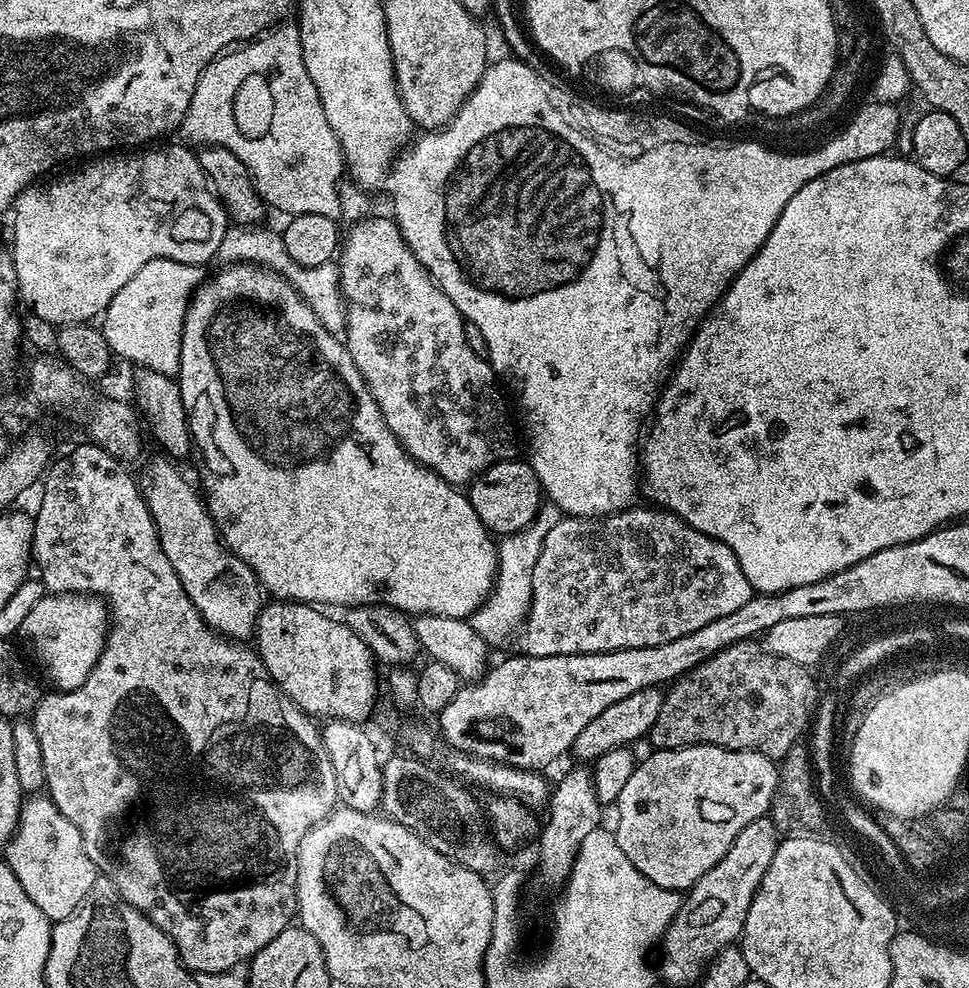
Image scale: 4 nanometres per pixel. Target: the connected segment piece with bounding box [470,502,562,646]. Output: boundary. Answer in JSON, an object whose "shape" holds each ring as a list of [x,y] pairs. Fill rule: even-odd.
{"shape":[[[551,502],[541,503],[538,514],[522,530],[503,537],[496,549],[496,580],[492,583],[492,592],[480,603],[480,608],[470,618],[474,634],[490,646],[496,646],[503,640],[517,635],[532,605],[532,587],[534,586],[534,565],[538,563],[538,554],[542,554],[542,542],[562,518],[560,507]]]}

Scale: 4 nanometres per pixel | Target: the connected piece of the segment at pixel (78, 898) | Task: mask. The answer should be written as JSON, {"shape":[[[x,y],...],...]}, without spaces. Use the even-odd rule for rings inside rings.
{"shape":[[[32,794],[23,801],[20,821],[6,849],[6,859],[10,870],[14,870],[14,878],[22,882],[22,890],[30,894],[34,906],[53,922],[75,915],[93,895],[97,866],[86,854],[78,826],[74,826],[47,795]]]}

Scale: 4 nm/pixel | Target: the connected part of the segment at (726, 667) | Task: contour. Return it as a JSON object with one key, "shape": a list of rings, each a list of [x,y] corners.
{"shape":[[[741,642],[739,644],[731,644],[729,648],[722,649],[710,657],[706,662],[702,662],[697,668],[692,669],[686,676],[680,677],[664,692],[664,701],[662,702],[662,710],[658,710],[658,722],[654,722],[650,733],[650,741],[652,740],[652,748],[663,750],[665,748],[689,748],[695,744],[709,744],[710,746],[718,746],[726,750],[734,750],[735,752],[757,752],[770,759],[784,752],[785,748],[795,739],[796,733],[801,733],[810,728],[813,723],[814,713],[817,708],[818,693],[812,688],[812,683],[808,681],[806,667],[799,669],[792,667],[792,664],[785,663],[774,654],[764,651],[763,647],[756,642]]]}

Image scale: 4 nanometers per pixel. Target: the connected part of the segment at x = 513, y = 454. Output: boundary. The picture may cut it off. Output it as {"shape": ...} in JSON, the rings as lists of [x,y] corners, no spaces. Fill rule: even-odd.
{"shape":[[[372,214],[365,220],[353,223],[348,228],[349,232],[346,232],[343,237],[342,247],[338,252],[340,290],[346,305],[342,339],[348,348],[350,358],[354,358],[354,366],[358,366],[370,394],[374,394],[374,402],[378,402],[378,410],[382,410],[382,418],[386,418],[386,426],[390,426],[394,438],[403,446],[406,454],[410,454],[410,458],[414,458],[422,466],[429,468],[431,472],[438,474],[447,484],[467,486],[476,477],[483,474],[491,464],[517,459],[516,432],[512,429],[511,418],[504,413],[504,400],[500,397],[499,390],[496,389],[497,373],[493,372],[491,364],[485,357],[474,354],[474,350],[470,350],[470,346],[466,343],[464,315],[460,313],[458,306],[454,306],[454,302],[450,302],[450,298],[446,298],[444,291],[418,262],[418,258],[414,258],[410,246],[406,246],[406,242],[402,238],[395,220],[387,215],[384,216]]]}

